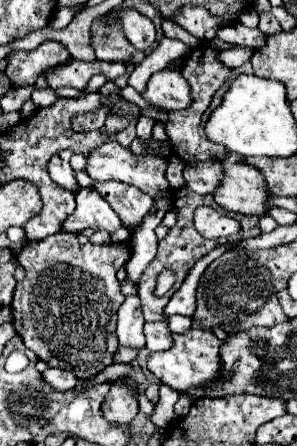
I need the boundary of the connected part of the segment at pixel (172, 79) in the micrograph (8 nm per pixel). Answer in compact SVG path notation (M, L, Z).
M171 68L155 72L141 96L151 104L161 106L163 110L181 110L191 104L187 80L181 76L179 70Z

